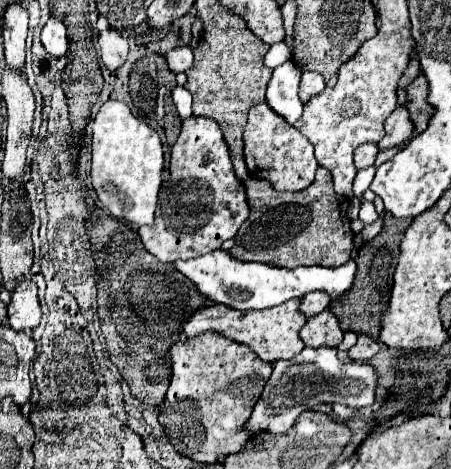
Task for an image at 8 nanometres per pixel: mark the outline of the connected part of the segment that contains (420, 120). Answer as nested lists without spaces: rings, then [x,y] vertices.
[[[424,75],[416,77],[416,79],[410,83],[406,107],[408,107],[410,115],[412,115],[414,125],[416,125],[414,135],[422,133],[422,131],[428,127],[428,123],[430,123],[430,119],[432,119],[432,115],[434,115],[434,107],[428,103],[428,79],[426,79]]]

